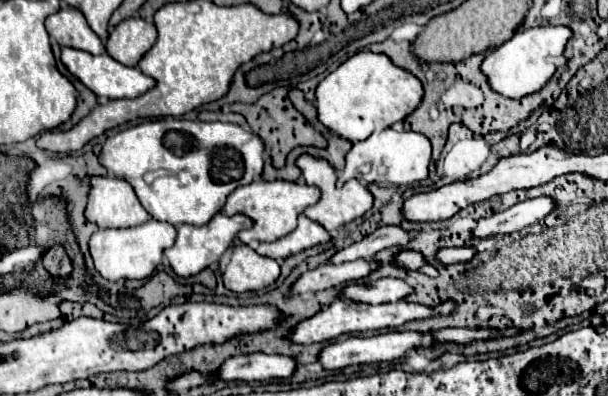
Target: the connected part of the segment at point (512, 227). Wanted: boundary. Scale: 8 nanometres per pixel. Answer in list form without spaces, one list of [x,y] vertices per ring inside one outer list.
[[[537,197],[537,199],[527,199],[521,201],[507,211],[493,213],[487,219],[479,219],[477,227],[473,229],[475,239],[483,239],[489,235],[501,235],[501,233],[515,233],[525,229],[527,225],[535,223],[537,219],[545,217],[549,211],[553,211],[555,203],[549,197]]]

